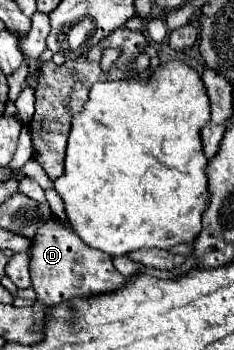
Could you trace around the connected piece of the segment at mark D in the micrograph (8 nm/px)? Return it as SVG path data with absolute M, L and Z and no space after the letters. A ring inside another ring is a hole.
M53 216L53 222L47 222L47 226L41 226L41 230L35 234L35 238L31 240L29 258L31 258L33 290L37 292L37 298L43 302L47 310L55 304L69 302L77 296L95 296L113 292L125 284L125 278L115 270L111 256L107 256L101 250L89 248L57 216Z

